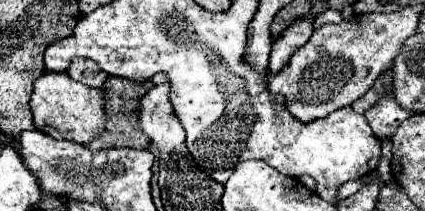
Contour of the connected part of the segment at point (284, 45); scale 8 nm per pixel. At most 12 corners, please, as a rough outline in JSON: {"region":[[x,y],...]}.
{"region":[[297,18],[273,40],[269,72],[277,74],[309,40],[313,18]]}

